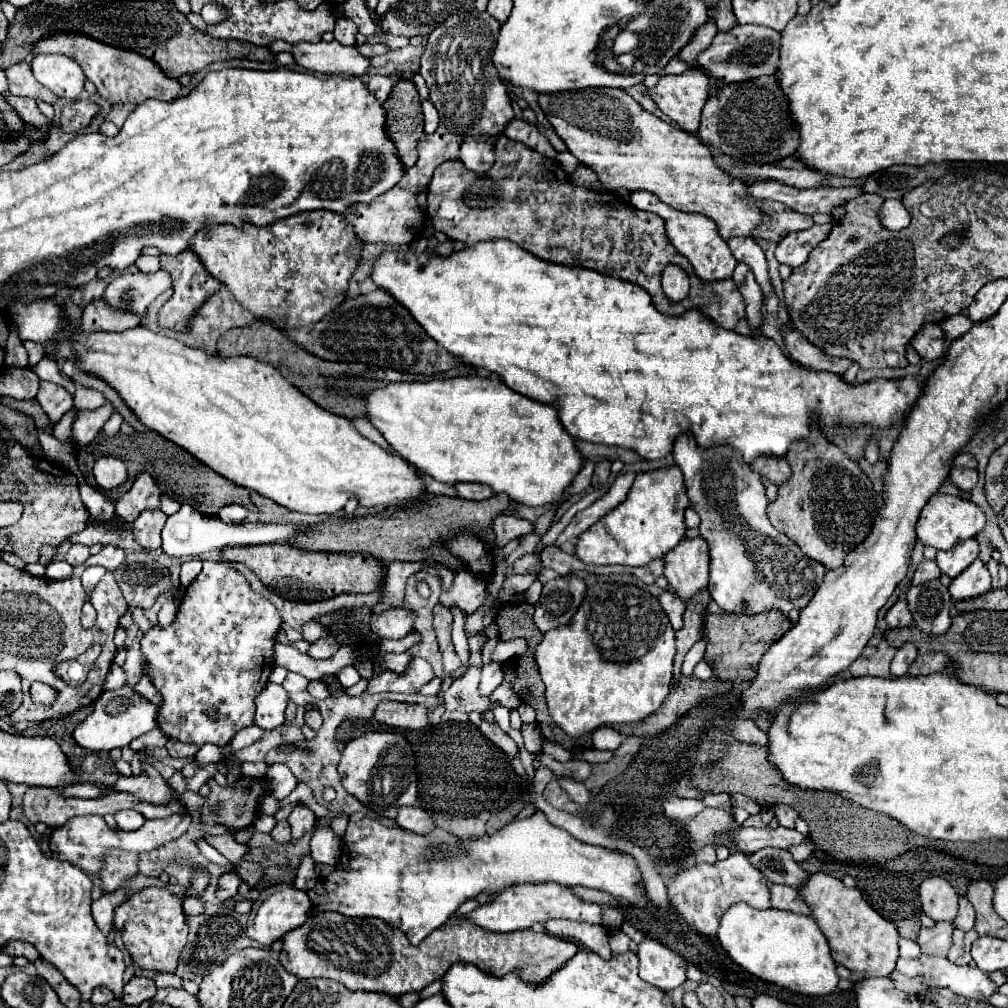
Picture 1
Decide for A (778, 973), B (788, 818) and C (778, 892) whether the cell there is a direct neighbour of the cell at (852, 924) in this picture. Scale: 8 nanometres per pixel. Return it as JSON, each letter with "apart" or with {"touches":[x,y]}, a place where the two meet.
{"A":{"touches":[826,938]},"B":"apart","C":{"touches":[804,901]}}

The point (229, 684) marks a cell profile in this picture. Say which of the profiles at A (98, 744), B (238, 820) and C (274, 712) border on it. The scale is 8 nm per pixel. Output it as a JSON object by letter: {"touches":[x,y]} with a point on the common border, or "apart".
{"A":{"touches":[157,716]},"B":"apart","C":{"touches":[255,703]}}

